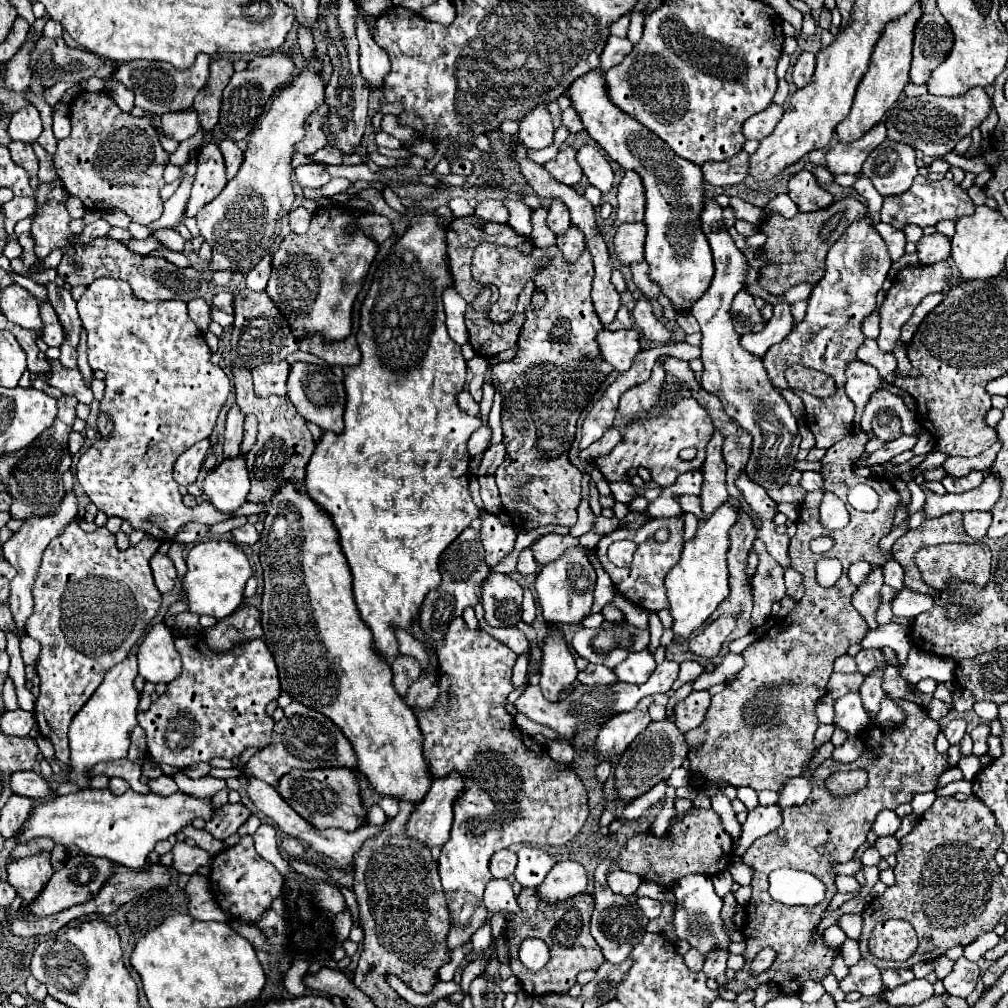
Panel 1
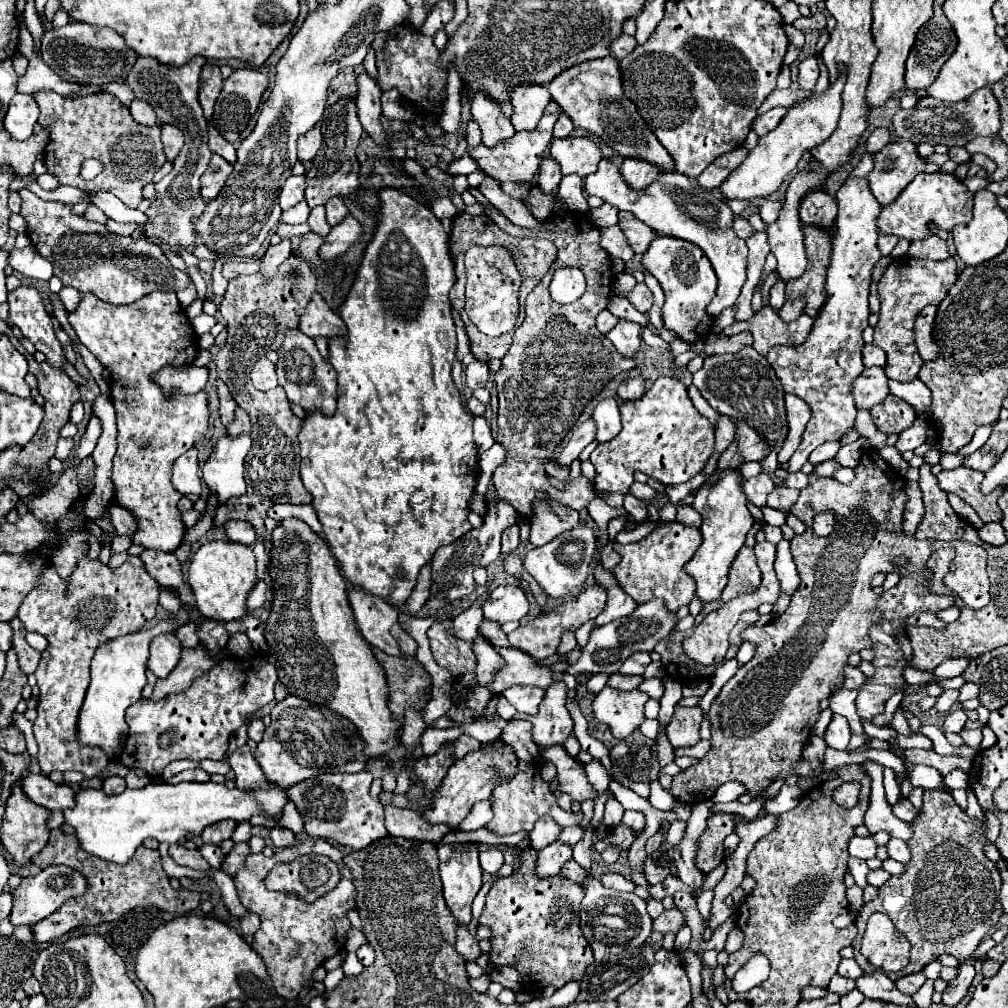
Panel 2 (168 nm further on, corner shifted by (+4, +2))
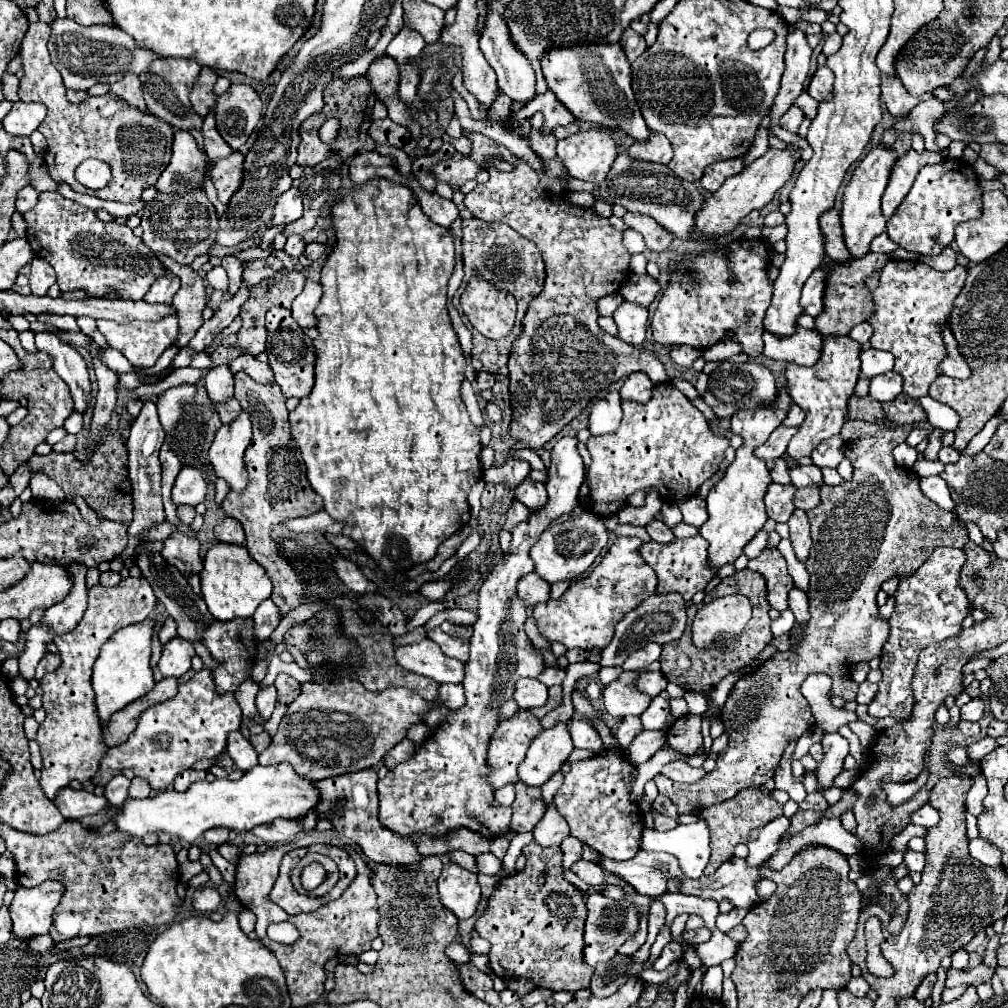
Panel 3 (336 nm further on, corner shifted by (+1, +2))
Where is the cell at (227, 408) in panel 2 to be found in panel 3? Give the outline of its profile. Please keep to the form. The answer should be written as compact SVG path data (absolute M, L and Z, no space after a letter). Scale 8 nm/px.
M214 366L206 374L206 390L214 404L222 404L222 400L230 400L234 392L232 372L226 366Z

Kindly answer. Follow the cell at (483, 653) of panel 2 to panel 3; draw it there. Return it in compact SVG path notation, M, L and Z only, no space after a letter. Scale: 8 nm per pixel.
M560 438L552 450L552 466L548 470L548 506L512 530L510 554L502 556L478 592L478 622L472 626L474 634L470 638L470 660L466 662L464 676L466 704L448 716L446 726L436 728L434 734L428 736L412 760L398 764L386 774L386 778L378 780L380 822L392 832L412 838L416 838L418 832L444 836L446 832L466 826L486 838L496 838L508 830L512 810L490 804L494 788L484 780L488 772L486 746L498 726L498 706L512 698L516 680L524 676L536 678L544 668L542 656L536 654L526 642L526 608L516 596L516 582L518 578L534 572L530 548L538 542L538 536L550 520L570 512L576 506L582 480L584 462L578 454L578 438Z

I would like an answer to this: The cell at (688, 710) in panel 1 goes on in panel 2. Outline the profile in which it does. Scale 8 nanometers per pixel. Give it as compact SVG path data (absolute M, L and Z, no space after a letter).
M675 708L673 720L667 726L667 736L673 748L695 746L699 742L699 724L703 720L703 710L695 708Z

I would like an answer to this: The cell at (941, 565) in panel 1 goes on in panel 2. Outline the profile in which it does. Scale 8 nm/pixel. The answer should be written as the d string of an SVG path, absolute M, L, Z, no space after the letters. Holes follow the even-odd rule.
M865 450L861 454L861 460L857 464L857 476L849 484L839 484L833 478L819 478L809 474L809 486L801 490L801 496L791 508L791 512L803 520L807 526L803 536L795 536L791 540L791 554L793 562L797 564L797 572L801 576L799 592L791 598L789 608L777 616L767 626L751 626L743 632L743 640L753 640L757 644L755 656L739 666L737 674L721 688L719 696L711 704L709 720L711 720L711 750L707 756L697 764L687 768L685 772L673 776L673 784L669 788L671 796L677 802L683 804L697 804L703 800L713 798L715 790L729 782L737 780L743 782L751 792L757 792L765 786L769 786L771 778L787 778L793 764L801 760L801 752L805 744L811 738L811 728L819 720L821 714L821 700L831 698L833 692L843 688L845 672L843 668L849 664L849 656L853 652L859 652L863 648L873 648L869 630L879 622L879 604L877 596L873 594L871 580L877 572L893 572L893 558L895 556L907 556L909 566L903 570L897 570L899 574L907 572L919 572L925 568L929 556L939 548L955 548L957 556L951 564L949 574L945 576L945 584L971 608L983 608L989 604L989 578L987 578L987 562L985 562L985 550L981 546L975 546L971 542L939 542L939 540L915 540L915 536L903 532L903 514L907 504L905 494L905 478L895 472L879 454L877 450ZM833 512L841 520L835 524L835 530L821 538L813 534L813 518L817 514Z

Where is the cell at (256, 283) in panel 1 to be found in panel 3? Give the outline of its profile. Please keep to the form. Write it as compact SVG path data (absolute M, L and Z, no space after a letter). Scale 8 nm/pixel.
M290 236L286 246L284 246L284 252L292 258L298 258L304 252L304 248L306 248L306 242L304 242L302 236Z

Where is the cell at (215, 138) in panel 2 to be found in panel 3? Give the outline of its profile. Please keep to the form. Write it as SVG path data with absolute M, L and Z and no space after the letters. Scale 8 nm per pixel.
M212 112L204 118L202 134L204 134L206 154L208 154L208 158L210 158L212 162L214 162L214 160L222 160L222 158L226 158L226 156L230 156L230 154L234 152L234 150L226 144L226 140L218 134L216 122L214 122L214 114L212 114Z

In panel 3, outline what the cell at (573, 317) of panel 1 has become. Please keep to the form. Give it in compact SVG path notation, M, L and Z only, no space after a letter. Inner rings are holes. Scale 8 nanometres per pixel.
M464 132L472 140L472 160L478 160L484 164L484 168L490 174L490 180L486 184L478 184L472 192L466 194L464 204L466 208L486 222L504 222L510 228L514 228L520 236L530 238L542 252L544 264L546 264L546 282L542 292L530 302L528 312L524 316L524 334L518 336L510 350L508 370L510 370L510 404L512 404L512 422L510 422L510 436L518 442L528 444L530 450L542 448L546 442L550 442L566 424L570 424L592 398L596 398L602 390L606 390L606 384L614 384L624 376L630 376L634 372L644 372L650 376L654 384L666 382L666 370L660 364L660 360L654 356L654 352L630 346L616 336L604 334L604 330L598 326L598 300L618 292L622 282L626 280L630 254L622 246L622 232L614 230L606 218L600 218L592 208L582 206L570 206L562 200L560 194L564 194L564 186L556 180L558 176L566 174L564 164L556 158L552 162L544 162L546 174L538 174L534 168L530 168L522 158L508 152L504 146L494 144L482 134L470 134ZM494 158L504 158L516 166L514 172L498 172L492 168Z

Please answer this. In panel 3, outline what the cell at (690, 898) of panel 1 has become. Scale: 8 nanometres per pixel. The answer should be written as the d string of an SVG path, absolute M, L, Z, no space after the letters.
M696 812L696 822L686 826L676 826L668 832L658 832L654 828L644 828L640 838L642 850L662 850L674 854L686 878L700 878L704 866L710 860L710 830L700 812Z

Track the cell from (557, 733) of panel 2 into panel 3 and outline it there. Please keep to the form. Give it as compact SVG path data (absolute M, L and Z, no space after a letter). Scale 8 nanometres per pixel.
M558 722L552 728L542 730L530 744L524 762L518 768L518 776L528 786L542 786L574 750L568 722Z

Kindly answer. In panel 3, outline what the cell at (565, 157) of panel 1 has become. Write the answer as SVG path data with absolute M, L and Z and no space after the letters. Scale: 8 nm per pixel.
M588 130L558 140L558 158L570 176L600 184L616 160L616 142L604 130Z

